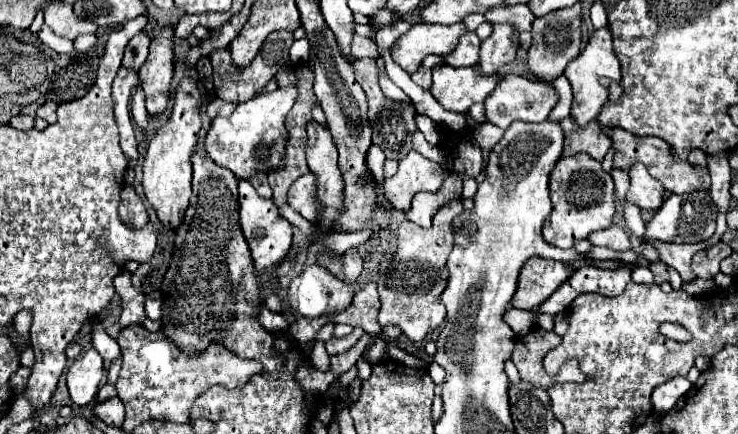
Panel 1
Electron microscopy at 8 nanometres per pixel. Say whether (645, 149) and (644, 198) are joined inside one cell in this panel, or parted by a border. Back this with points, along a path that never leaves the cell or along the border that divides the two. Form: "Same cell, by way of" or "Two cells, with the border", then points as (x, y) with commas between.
Two cells, with the border (628, 172), (635, 162), (644, 164), (645, 168), (648, 169), (648, 173), (664, 185), (666, 194)

